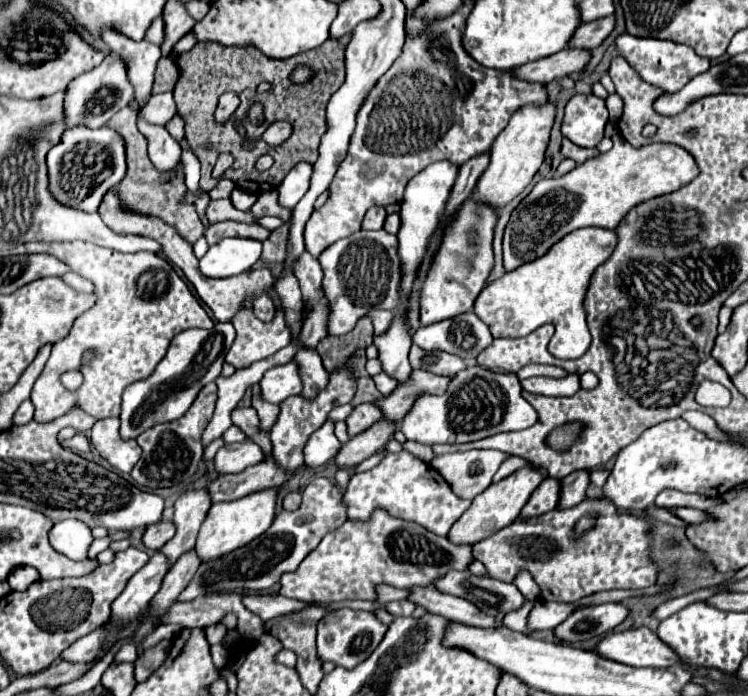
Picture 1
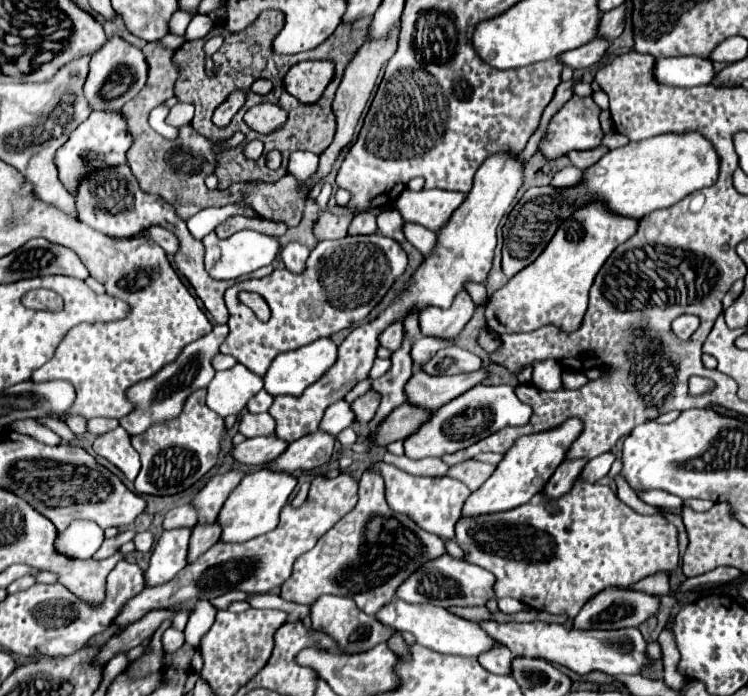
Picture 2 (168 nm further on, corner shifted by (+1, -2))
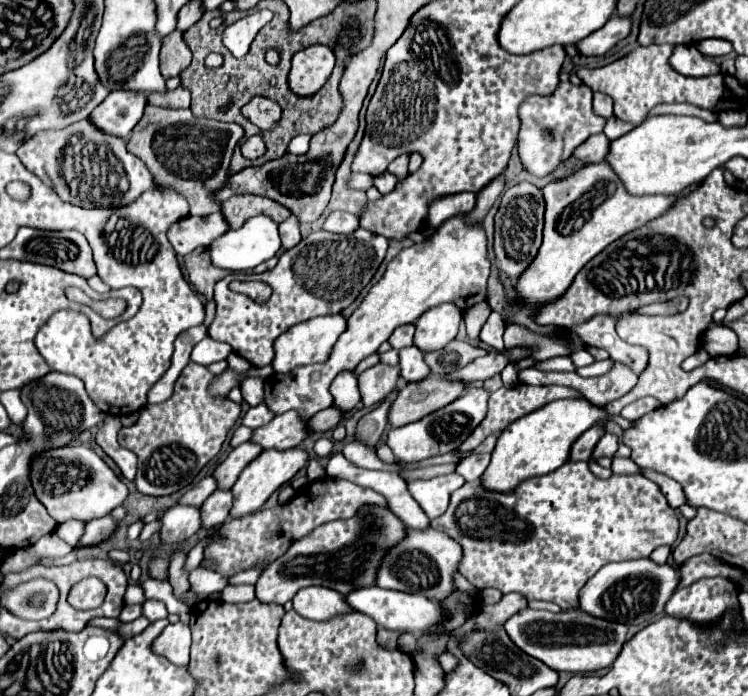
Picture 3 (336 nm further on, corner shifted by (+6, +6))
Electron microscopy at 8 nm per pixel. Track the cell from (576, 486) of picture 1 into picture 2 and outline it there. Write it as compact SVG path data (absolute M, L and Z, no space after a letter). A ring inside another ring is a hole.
M605 453L605 455L597 457L597 459L591 459L591 461L583 467L583 471L581 471L579 479L589 481L589 483L597 483L597 481L601 481L601 479L609 473L609 469L611 469L611 463L613 463L613 461L615 461L613 453Z

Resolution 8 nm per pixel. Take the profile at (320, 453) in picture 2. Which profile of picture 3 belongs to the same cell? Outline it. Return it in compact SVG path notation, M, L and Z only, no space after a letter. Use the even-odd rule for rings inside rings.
M334 405L316 413L316 417L310 419L310 427L312 431L328 431L328 429L334 429L342 419L344 419L344 411L342 409L336 409Z

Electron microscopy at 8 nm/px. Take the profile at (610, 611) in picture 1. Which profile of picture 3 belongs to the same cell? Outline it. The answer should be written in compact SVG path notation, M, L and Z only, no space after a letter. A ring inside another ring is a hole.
M648 557L640 561L608 563L580 591L580 609L600 619L624 621L624 625L650 623L664 615L664 605L676 591L678 583L680 573L672 565L658 565Z

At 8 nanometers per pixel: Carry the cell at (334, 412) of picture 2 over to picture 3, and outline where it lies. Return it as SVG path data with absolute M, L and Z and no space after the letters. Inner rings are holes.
M342 371L338 377L334 377L334 385L330 387L330 393L334 397L334 405L342 411L350 411L360 403L360 391L358 391L358 375L354 371Z

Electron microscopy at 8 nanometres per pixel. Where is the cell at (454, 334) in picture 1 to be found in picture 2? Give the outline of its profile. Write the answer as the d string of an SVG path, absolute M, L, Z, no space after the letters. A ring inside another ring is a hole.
M417 337L415 343L413 343L413 349L411 349L411 357L413 357L413 363L415 367L427 363L439 349L443 347L449 347L453 341L437 341L437 337Z

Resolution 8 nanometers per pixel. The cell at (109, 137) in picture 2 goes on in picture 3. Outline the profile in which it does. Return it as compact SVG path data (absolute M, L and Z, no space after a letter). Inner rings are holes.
M116 89L92 111L90 119L100 131L128 139L130 131L140 121L146 103L146 93Z

